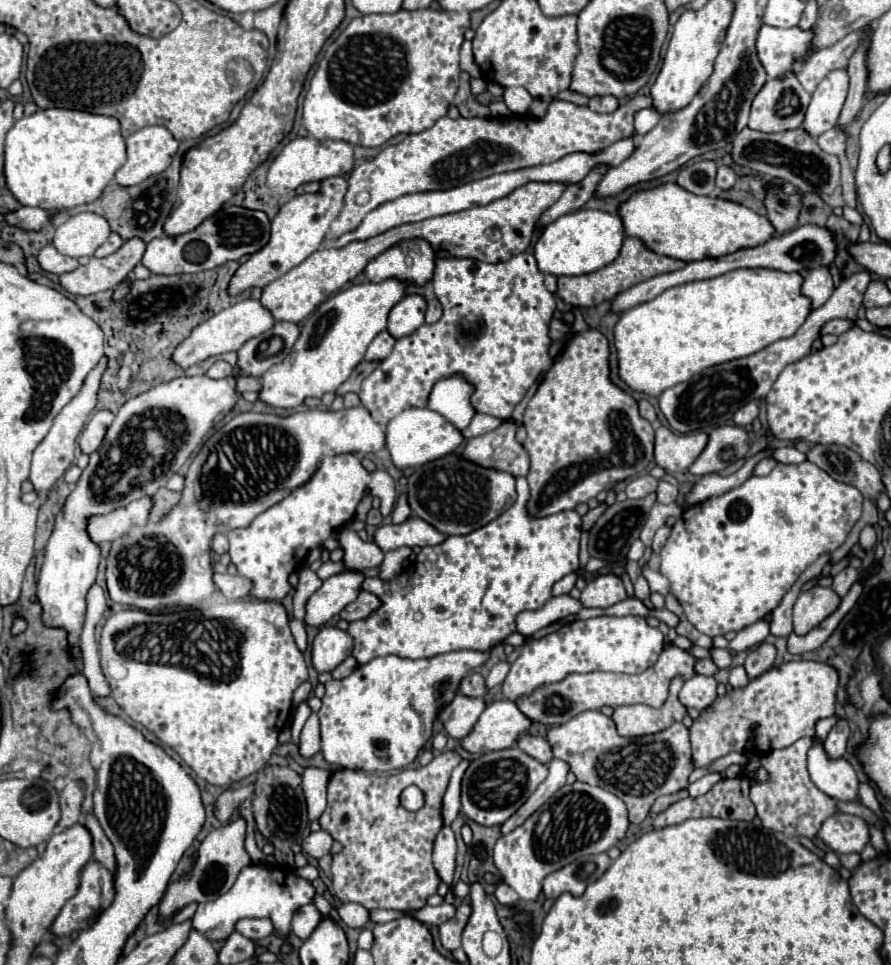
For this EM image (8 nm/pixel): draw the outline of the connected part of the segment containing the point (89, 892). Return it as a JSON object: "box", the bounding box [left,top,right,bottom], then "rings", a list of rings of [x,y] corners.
{"box":[50,860,112,936],"rings":[[[90,860],[82,870],[82,882],[78,894],[70,898],[56,920],[50,926],[50,932],[56,936],[66,936],[74,930],[84,930],[92,926],[102,912],[102,880],[112,884],[112,876],[108,876],[106,868],[94,860]]]}

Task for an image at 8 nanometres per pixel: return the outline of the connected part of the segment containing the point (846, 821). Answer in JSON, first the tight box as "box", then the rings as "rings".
{"box":[818,814,870,854],"rings":[[[834,814],[830,816],[822,828],[818,838],[828,844],[836,854],[862,852],[870,842],[870,832],[866,820],[852,814]]]}

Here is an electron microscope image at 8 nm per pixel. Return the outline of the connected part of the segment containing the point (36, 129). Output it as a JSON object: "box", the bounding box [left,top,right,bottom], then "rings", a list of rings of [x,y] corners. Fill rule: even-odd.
{"box":[4,108,126,210],"rings":[[[46,108],[46,110],[36,110],[32,116],[24,116],[14,122],[14,126],[6,134],[6,160],[4,160],[4,176],[6,176],[6,186],[12,192],[12,196],[22,204],[22,206],[38,206],[42,210],[68,210],[80,204],[94,202],[102,196],[104,188],[112,182],[116,170],[126,162],[126,144],[120,134],[120,122],[112,116],[100,116],[100,114],[90,114],[82,110],[68,110],[68,108]]]}

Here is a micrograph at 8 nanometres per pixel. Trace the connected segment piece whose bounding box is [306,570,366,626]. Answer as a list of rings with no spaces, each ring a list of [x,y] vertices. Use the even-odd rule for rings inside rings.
[[[342,570],[340,574],[324,580],[306,604],[306,624],[322,626],[334,618],[344,606],[358,598],[364,578],[366,576],[362,572]]]

